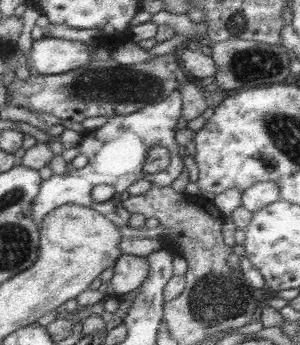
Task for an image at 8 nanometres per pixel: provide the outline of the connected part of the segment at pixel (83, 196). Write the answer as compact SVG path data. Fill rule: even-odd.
M174 90L156 104L146 105L130 114L108 117L99 128L84 132L77 145L62 151L61 157L66 163L65 171L61 175L52 174L40 183L38 194L31 206L35 225L39 228L42 217L47 212L66 203L91 208L104 215L114 226L128 225L130 214L121 208L119 194L138 179L155 182L158 186L169 185L180 174L184 163L187 163L182 149L174 141L176 120L180 117L181 98L179 92ZM155 144L161 144L168 149L169 163L164 170L150 174L143 171L143 162L148 149ZM78 154L83 154L87 158L87 163L82 168L72 167L72 158ZM96 184L109 184L114 187L113 195L106 202L96 203L90 197L90 190Z

